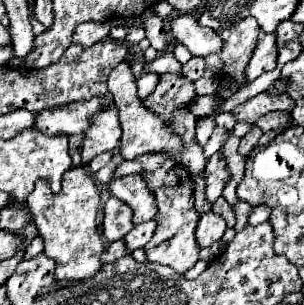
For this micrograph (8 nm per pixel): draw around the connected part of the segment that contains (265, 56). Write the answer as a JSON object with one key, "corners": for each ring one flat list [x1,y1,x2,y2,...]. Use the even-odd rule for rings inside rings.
{"corners":[[263,33,259,35,257,47,253,51,253,57,245,69,245,81,251,83,265,71,273,71,277,65,277,53,275,53,275,33]]}

